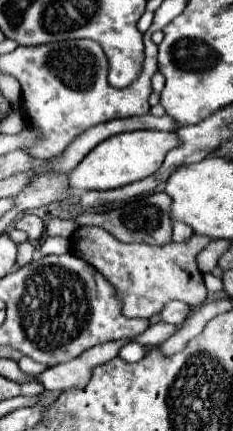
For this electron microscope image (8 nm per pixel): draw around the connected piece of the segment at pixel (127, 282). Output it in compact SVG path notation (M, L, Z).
M85 225L77 227L75 233L69 237L69 241L71 241L71 253L81 259L85 259L87 255L87 263L91 263L115 287L115 293L123 303L121 311L125 317L149 319L151 315L159 313L165 307L165 303L173 299L197 307L207 297L203 275L195 263L197 253L209 243L207 237L193 235L185 243L173 241L163 247L157 247L145 243L121 243L113 235L109 235L109 231Z

